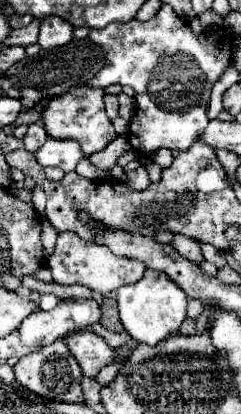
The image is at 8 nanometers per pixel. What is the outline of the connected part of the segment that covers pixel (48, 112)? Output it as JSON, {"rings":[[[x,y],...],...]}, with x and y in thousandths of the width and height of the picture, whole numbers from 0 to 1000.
{"rings":[[[328,208],[311,217],[286,217],[261,232],[220,237],[178,266],[178,304],[187,304],[195,324],[228,338],[328,343],[353,377],[378,377],[378,372],[427,362],[452,343],[469,343],[485,333],[477,309],[436,275],[427,237],[436,237],[436,222],[419,213],[369,213],[369,208]]]}

